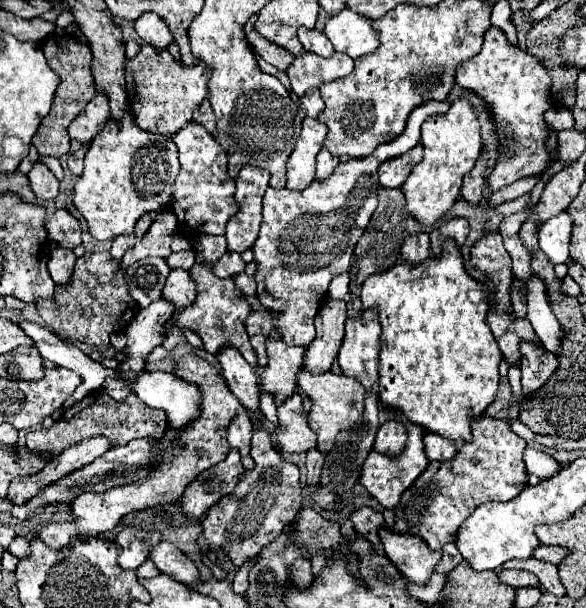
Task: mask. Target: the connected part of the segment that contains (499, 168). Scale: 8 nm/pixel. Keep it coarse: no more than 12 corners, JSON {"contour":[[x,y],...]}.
{"contour":[[486,31],[456,84],[486,100],[496,126],[492,192],[540,176],[550,76]]}

